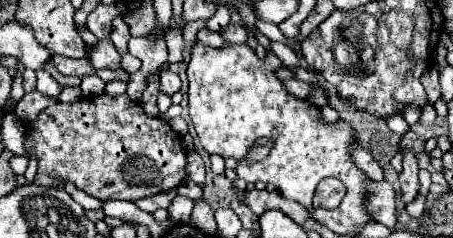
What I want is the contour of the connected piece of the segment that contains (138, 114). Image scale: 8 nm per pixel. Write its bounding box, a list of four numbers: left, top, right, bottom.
[27,94,187,200]

